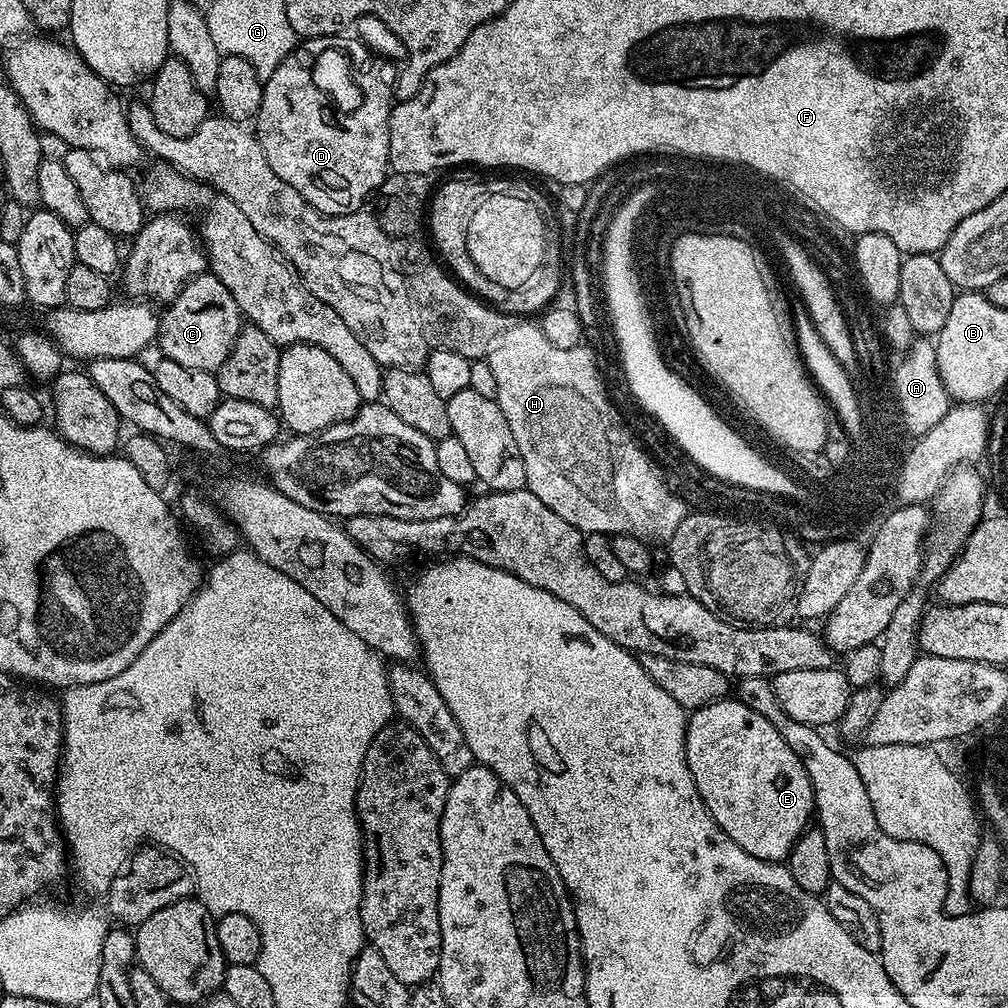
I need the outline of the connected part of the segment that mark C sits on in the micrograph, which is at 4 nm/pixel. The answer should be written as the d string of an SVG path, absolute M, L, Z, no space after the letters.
M206 270L202 275L186 281L180 293L165 308L168 309L160 316L159 355L170 362L178 362L178 366L186 366L190 370L215 373L232 353L232 347L242 327L242 313L238 302L234 302L234 294L230 294L230 290L226 290L226 286L222 286L222 282L218 282L218 278Z

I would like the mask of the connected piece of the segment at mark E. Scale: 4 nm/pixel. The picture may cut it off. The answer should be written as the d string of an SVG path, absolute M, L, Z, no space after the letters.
M739 698L715 700L706 706L695 709L695 711L688 716L686 758L690 766L690 774L694 778L694 786L698 786L698 794L702 798L706 810L714 818L714 822L718 822L720 829L722 829L735 844L742 846L742 850L746 850L746 854L754 854L754 858L762 858L763 860L771 860L773 862L787 861L788 856L792 852L792 847L800 841L801 834L809 827L810 821L808 821L808 819L813 819L814 805L812 802L812 783L804 769L804 761L801 760L798 754L794 754L794 750L790 750L790 746L786 746L786 742L782 738L780 731L766 718L762 718L762 714L750 710L750 706L743 704Z

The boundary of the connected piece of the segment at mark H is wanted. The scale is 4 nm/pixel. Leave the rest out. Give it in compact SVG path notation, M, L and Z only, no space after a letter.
M532 322L513 323L486 357L497 379L495 402L502 414L506 414L506 422L510 422L518 454L522 454L526 466L528 491L542 498L558 518L570 522L570 526L582 533L630 535L649 546L671 540L685 518L686 505L668 489L661 469L624 425L619 410L604 389L595 354L586 346L562 350L546 338L539 323L528 323Z

